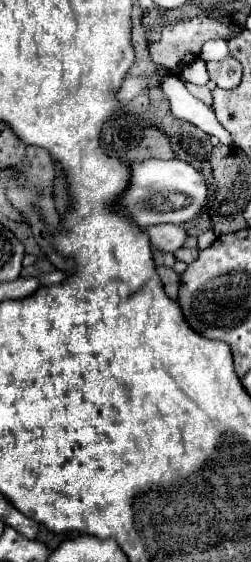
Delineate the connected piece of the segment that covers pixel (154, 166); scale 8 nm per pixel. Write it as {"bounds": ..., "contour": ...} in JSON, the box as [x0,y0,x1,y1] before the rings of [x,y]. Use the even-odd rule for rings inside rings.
{"bounds":[123,160,207,226],"contour":[[[143,160],[131,162],[131,186],[129,194],[125,194],[123,208],[131,214],[131,218],[141,226],[155,224],[185,224],[195,218],[205,202],[207,202],[207,184],[203,176],[183,160]]]}

